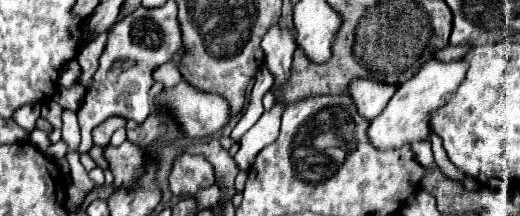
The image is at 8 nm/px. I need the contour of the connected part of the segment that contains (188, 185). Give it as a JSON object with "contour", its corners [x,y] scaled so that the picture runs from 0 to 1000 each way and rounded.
{"contour":[[[350,708],[338,727],[327,792],[327,894],[335,912],[373,903],[377,884],[415,847],[412,773],[388,718]]]}

